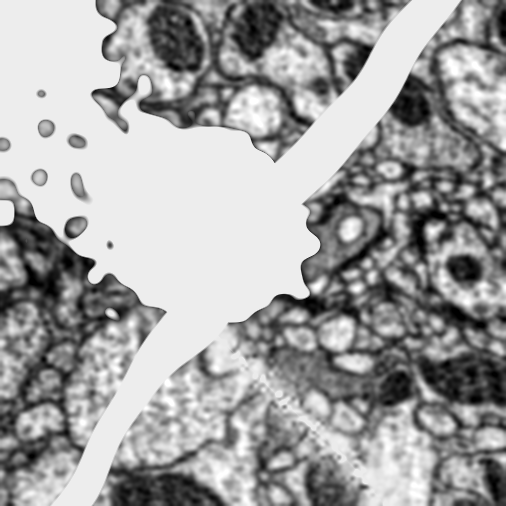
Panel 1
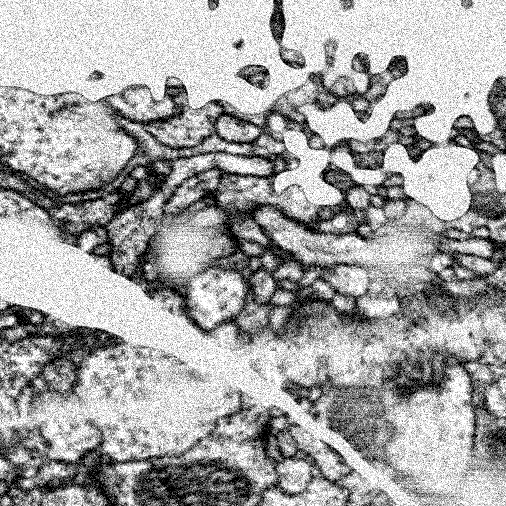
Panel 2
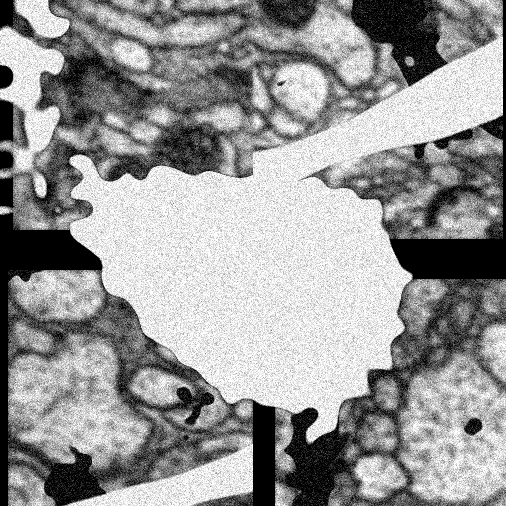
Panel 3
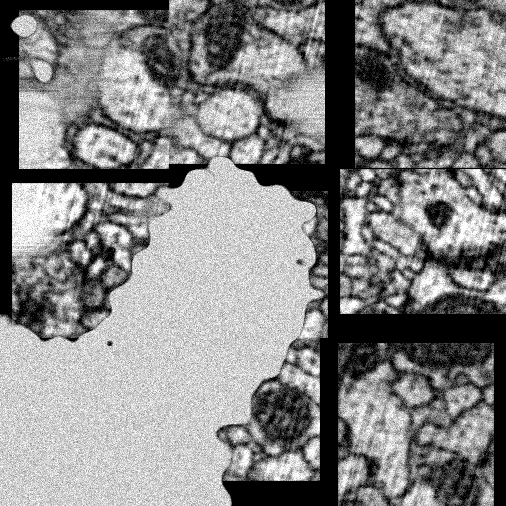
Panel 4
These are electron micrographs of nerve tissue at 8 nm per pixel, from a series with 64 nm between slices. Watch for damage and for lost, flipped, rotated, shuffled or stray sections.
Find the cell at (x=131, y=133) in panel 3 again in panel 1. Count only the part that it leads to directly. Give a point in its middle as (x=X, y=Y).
(x=344, y=416)

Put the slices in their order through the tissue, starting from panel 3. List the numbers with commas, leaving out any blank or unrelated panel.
3, 2, 1, 4

